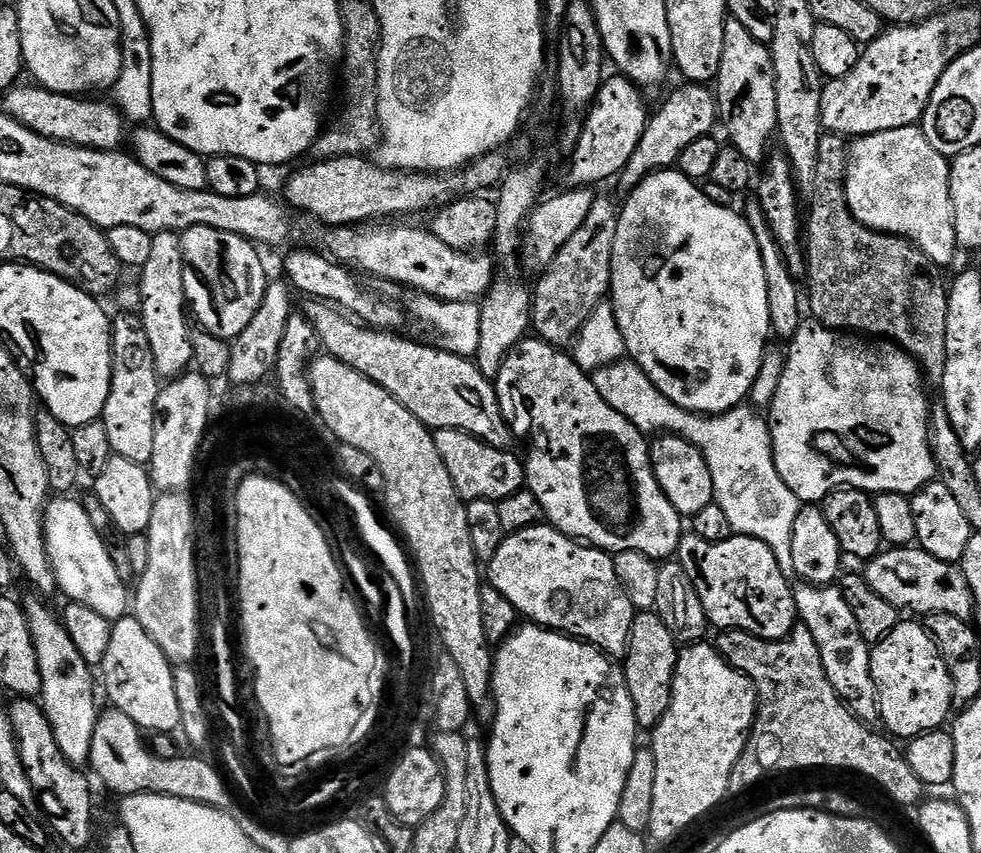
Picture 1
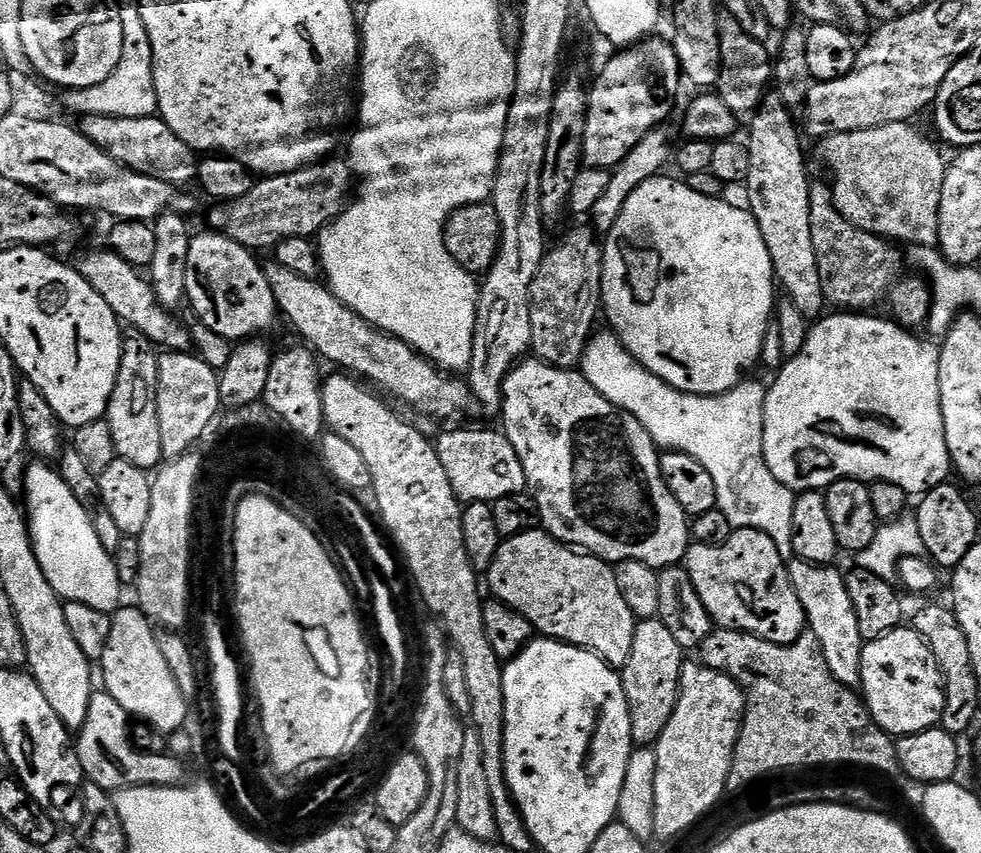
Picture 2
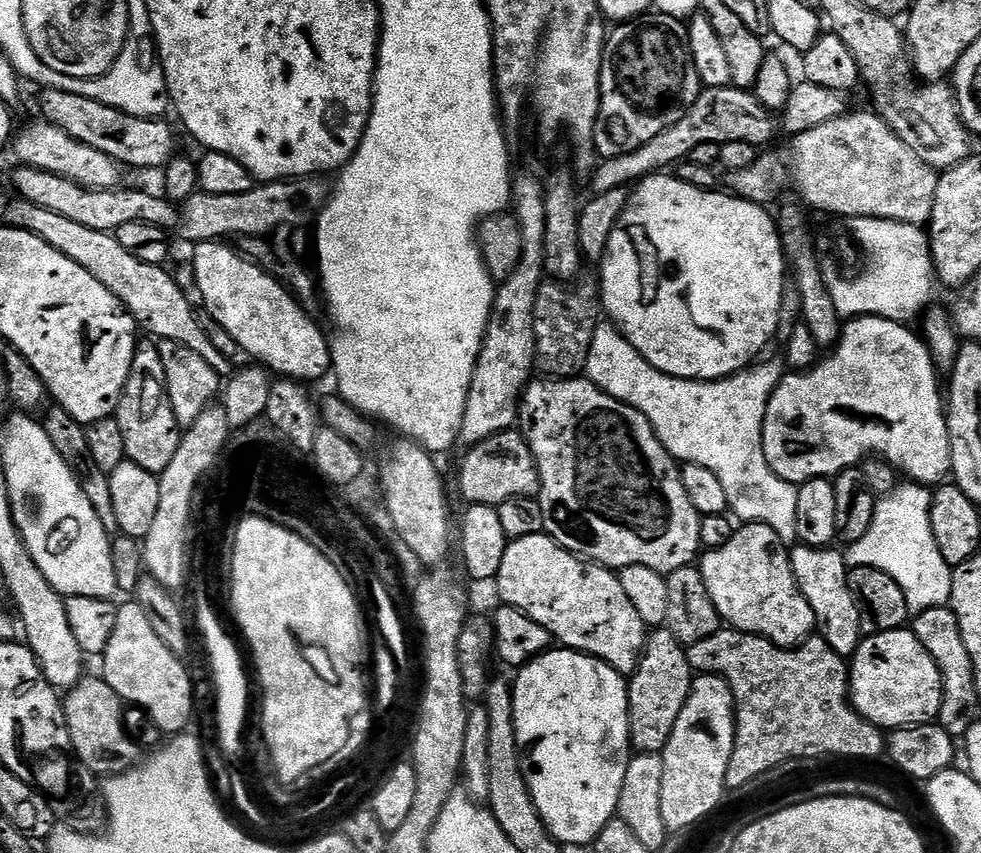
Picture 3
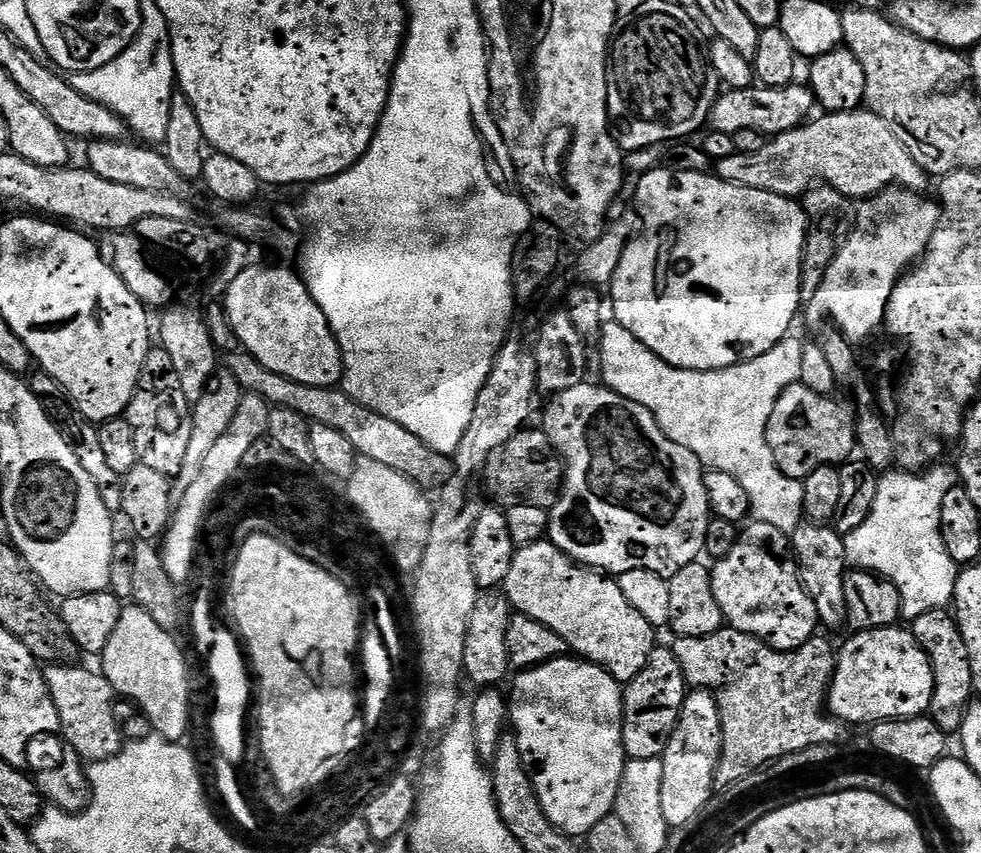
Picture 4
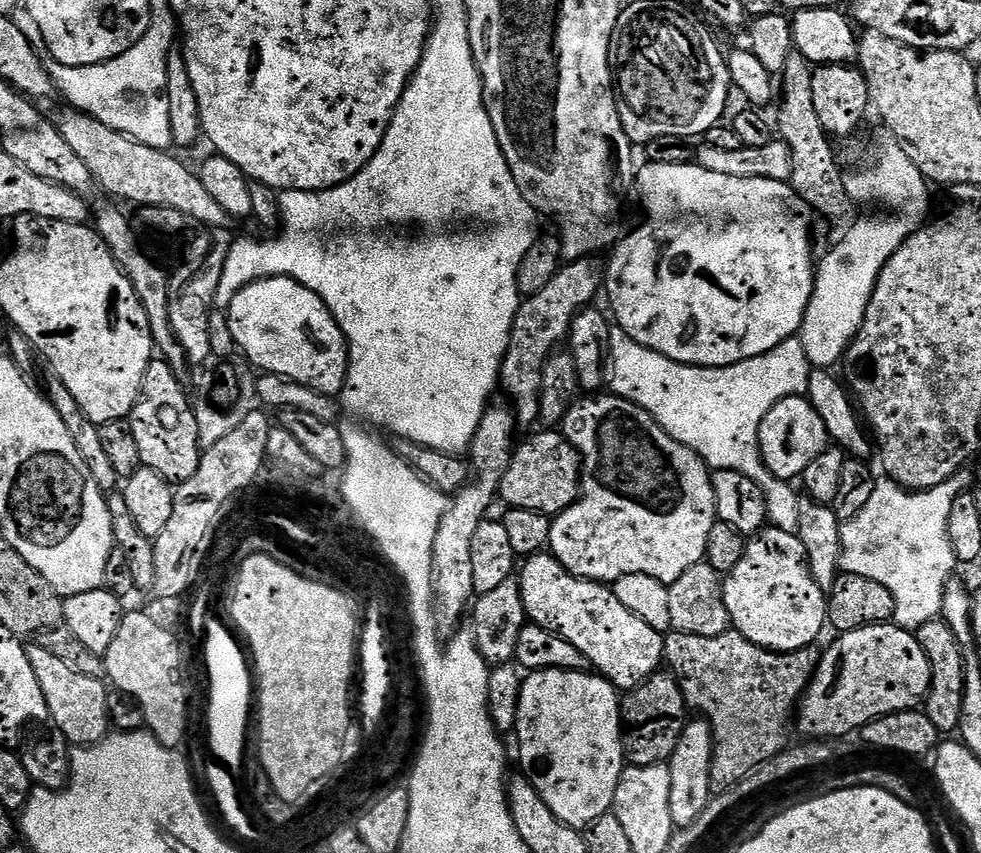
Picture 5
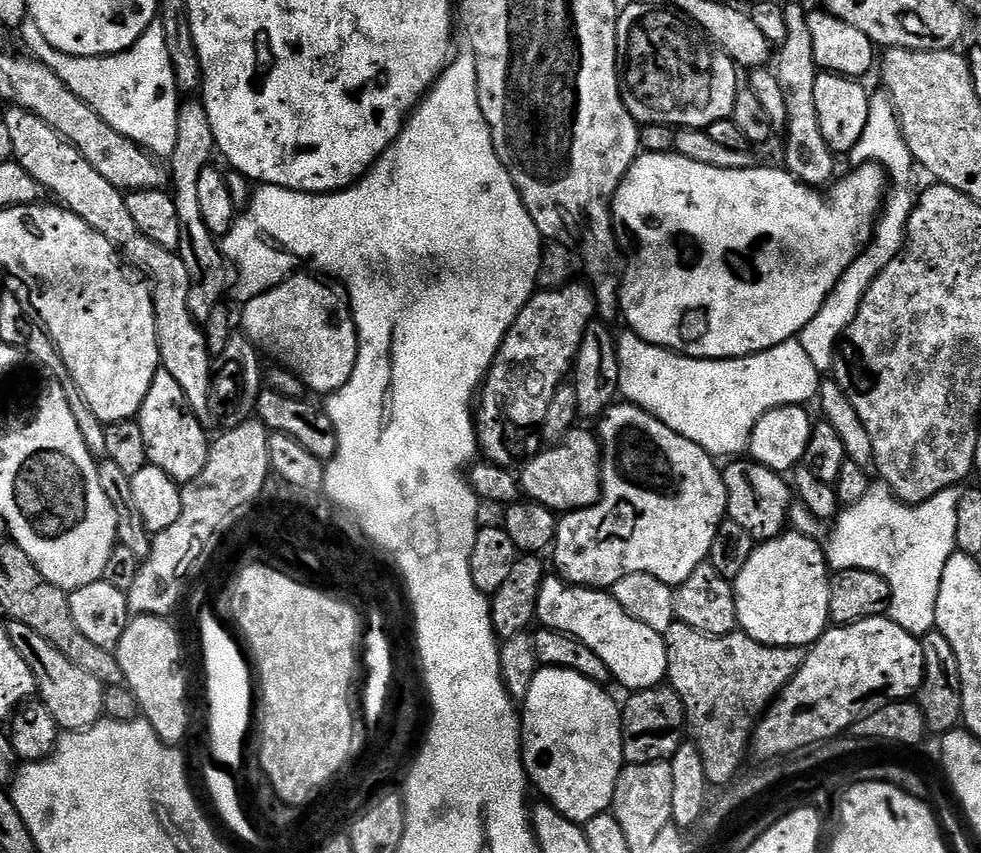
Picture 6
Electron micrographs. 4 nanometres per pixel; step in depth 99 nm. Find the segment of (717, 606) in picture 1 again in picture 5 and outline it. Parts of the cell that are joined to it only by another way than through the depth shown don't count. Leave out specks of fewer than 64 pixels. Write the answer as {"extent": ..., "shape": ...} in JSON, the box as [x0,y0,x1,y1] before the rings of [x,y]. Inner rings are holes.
{"extent":[723,526,826,652],"shape":[[[775,526],[765,527],[759,535],[748,540],[742,562],[738,562],[738,566],[734,566],[734,570],[723,577],[723,581],[731,627],[760,648],[769,648],[771,652],[793,652],[815,645],[820,631],[826,628],[826,592],[812,576],[812,571],[808,568],[808,555],[796,532],[787,532]]]}

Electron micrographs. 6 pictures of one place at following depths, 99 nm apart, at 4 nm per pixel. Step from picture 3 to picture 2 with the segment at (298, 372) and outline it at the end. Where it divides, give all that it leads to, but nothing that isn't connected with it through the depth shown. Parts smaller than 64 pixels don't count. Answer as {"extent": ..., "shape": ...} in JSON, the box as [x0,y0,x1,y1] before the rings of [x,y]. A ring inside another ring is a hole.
{"extent":[186,234,278,342],"shape":[[[199,234],[193,235],[192,241],[190,242],[190,258],[188,259],[188,265],[186,266],[186,300],[190,305],[192,303],[192,308],[196,311],[195,319],[199,323],[210,326],[210,330],[214,330],[214,334],[222,334],[222,338],[233,342],[243,342],[249,338],[259,337],[260,332],[264,332],[268,327],[271,326],[275,320],[278,320],[278,309],[276,303],[274,302],[274,294],[270,294],[270,282],[266,282],[264,277],[264,269],[262,267],[261,261],[256,261],[251,251],[247,248],[243,248],[241,244],[235,244],[232,240],[225,238],[220,234],[208,234],[212,236],[199,236]]]}

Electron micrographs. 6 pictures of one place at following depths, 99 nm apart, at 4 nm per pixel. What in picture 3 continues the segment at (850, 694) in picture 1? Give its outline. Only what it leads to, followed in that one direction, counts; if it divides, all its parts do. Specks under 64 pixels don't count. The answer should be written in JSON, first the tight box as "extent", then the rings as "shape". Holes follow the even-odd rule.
{"extent":[790,546,862,658],"shape":[[[832,546],[826,548],[793,547],[790,552],[792,569],[806,602],[810,602],[810,610],[814,610],[815,631],[839,656],[850,658],[856,652],[856,647],[862,639],[860,611],[848,585],[849,561],[845,553],[843,556],[834,549],[835,547]]]}

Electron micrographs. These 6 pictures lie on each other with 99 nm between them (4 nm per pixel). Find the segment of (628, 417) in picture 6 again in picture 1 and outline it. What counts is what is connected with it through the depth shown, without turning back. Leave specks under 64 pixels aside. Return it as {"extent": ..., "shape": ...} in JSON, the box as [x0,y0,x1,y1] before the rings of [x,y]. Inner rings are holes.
{"extent":[498,338,682,562],"shape":[[[539,338],[519,340],[510,350],[510,354],[504,359],[504,365],[500,368],[498,380],[501,385],[504,383],[509,384],[512,388],[516,388],[517,394],[528,403],[528,416],[532,419],[532,445],[529,446],[528,456],[526,455],[524,460],[526,488],[527,491],[534,494],[534,498],[538,498],[538,502],[542,502],[544,520],[551,527],[557,528],[564,536],[571,536],[573,540],[583,542],[594,548],[602,548],[609,554],[634,550],[638,554],[646,554],[654,561],[664,562],[679,553],[682,517],[678,510],[674,510],[670,498],[666,498],[662,486],[658,486],[658,478],[652,469],[650,444],[646,439],[645,433],[641,432],[634,422],[628,421],[618,410],[614,410],[612,406],[604,401],[602,395],[598,394],[598,390],[595,389],[591,375],[580,368],[567,351],[558,350],[554,345],[547,344]]]}

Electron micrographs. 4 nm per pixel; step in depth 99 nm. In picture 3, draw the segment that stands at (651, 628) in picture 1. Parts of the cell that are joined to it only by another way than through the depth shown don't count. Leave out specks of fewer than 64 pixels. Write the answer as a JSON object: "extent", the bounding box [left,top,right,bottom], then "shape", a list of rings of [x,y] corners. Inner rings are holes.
{"extent":[628,626,694,753],"shape":[[[660,626],[647,637],[644,654],[636,671],[628,680],[628,739],[637,753],[663,753],[670,734],[674,734],[674,722],[686,706],[686,698],[692,689],[694,673],[685,645],[667,626]]]}

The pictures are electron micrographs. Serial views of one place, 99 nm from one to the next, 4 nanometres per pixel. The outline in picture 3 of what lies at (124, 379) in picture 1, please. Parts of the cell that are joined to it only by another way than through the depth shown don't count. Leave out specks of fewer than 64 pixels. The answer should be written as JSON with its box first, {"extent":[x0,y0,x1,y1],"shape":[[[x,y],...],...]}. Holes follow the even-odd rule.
{"extent":[114,343,182,473],"shape":[[[141,343],[136,349],[136,357],[130,366],[128,381],[120,396],[120,404],[116,407],[114,418],[118,422],[118,430],[122,430],[124,455],[133,460],[142,470],[162,473],[170,462],[174,462],[174,454],[178,454],[178,446],[182,429],[174,418],[170,406],[166,374],[162,366],[159,347],[155,343]]]}

